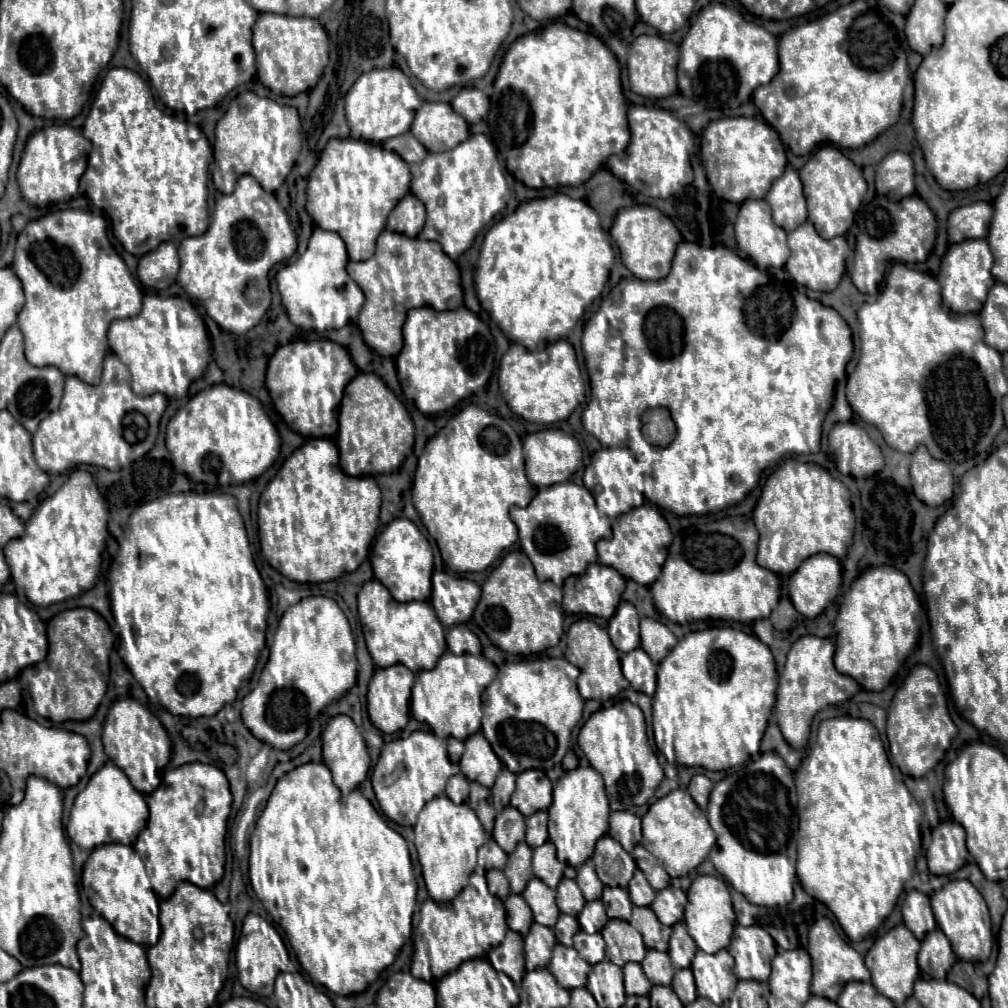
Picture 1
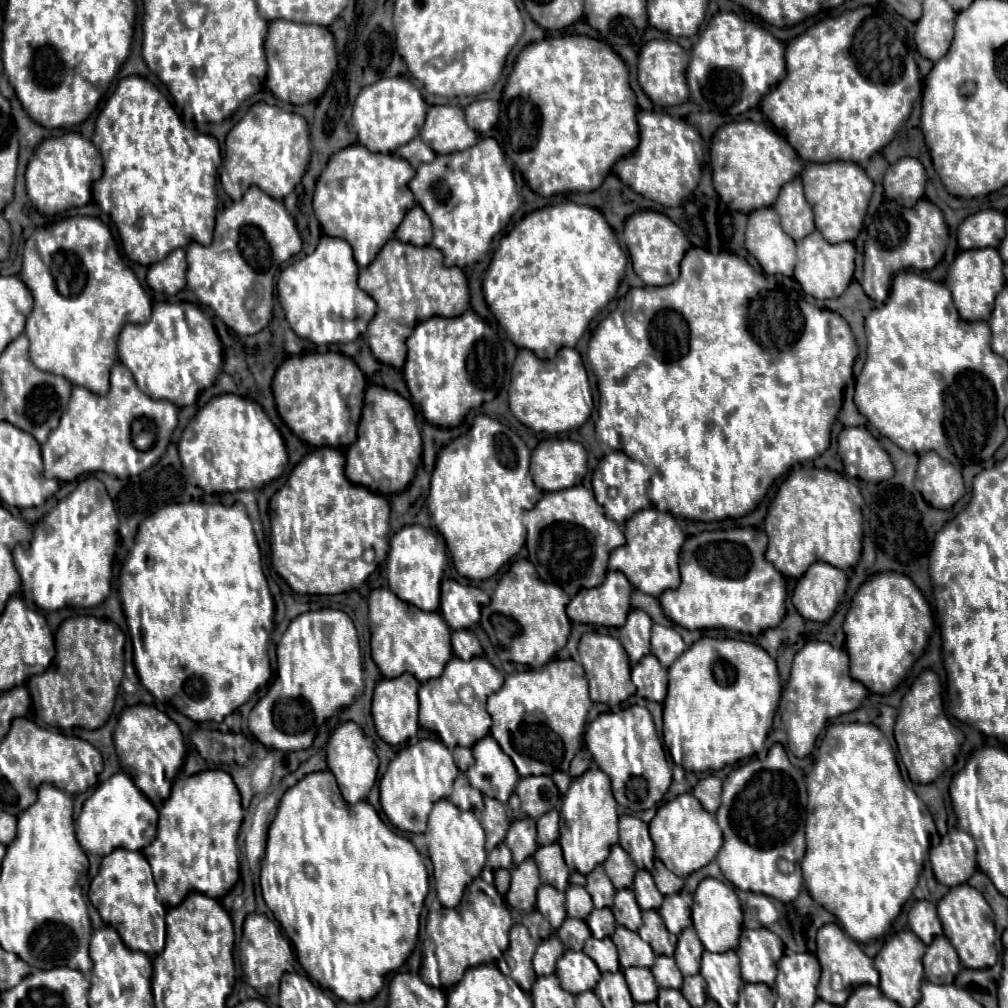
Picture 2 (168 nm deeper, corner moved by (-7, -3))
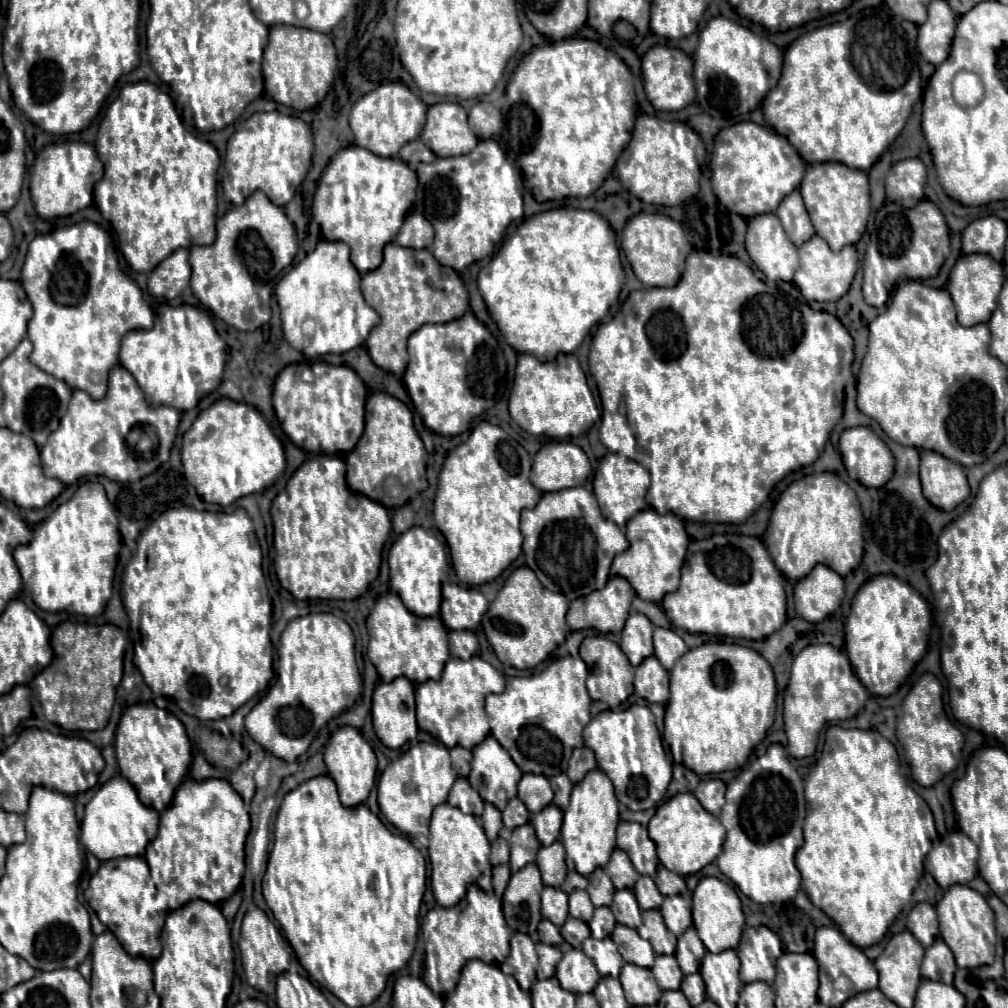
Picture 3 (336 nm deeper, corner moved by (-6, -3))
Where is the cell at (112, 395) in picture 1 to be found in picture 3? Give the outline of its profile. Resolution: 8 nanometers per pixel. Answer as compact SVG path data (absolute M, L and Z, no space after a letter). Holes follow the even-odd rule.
M115 366L109 374L109 390L103 400L93 400L83 390L73 390L73 398L69 402L69 410L59 422L59 428L49 436L47 444L41 448L41 466L43 474L61 480L63 484L73 484L83 476L107 476L119 484L127 484L137 476L145 476L153 472L159 464L169 458L169 450L173 446L181 412L171 406L153 408L135 378L123 368ZM135 424L151 424L155 426L159 438L159 450L153 460L139 460L137 468L133 460L129 460L125 436Z

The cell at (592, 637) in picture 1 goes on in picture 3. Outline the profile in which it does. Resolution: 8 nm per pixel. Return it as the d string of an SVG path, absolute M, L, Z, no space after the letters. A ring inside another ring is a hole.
M601 636L585 638L581 648L579 648L579 654L587 666L601 670L601 672L591 672L587 678L587 690L589 690L589 696L593 700L601 700L601 702L607 702L611 708L617 708L621 702L625 702L633 694L635 668L629 664L627 656L621 652L621 648L615 642L601 638Z

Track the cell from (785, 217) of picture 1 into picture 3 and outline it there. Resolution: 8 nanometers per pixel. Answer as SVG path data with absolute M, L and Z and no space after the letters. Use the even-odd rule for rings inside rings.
M799 190L787 194L781 200L781 204L779 204L779 208L777 208L775 214L779 216L779 220L781 220L787 236L791 238L791 242L797 248L815 234L813 224L809 220L809 214L805 210L805 204L803 204L803 198L801 198Z

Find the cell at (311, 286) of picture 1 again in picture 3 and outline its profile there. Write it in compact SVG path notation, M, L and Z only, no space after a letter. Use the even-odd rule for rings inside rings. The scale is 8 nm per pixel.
M321 240L317 248L311 254L307 254L305 260L291 266L275 286L275 296L281 308L285 340L293 348L303 352L303 356L307 358L317 358L321 354L341 354L365 344L371 328L379 324L379 314L363 300L359 282L361 282L361 276L349 260L349 246L345 242Z

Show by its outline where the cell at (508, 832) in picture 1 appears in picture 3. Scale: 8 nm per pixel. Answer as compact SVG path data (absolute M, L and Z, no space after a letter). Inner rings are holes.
M531 822L513 830L509 846L511 846L511 862L509 862L511 872L517 872L525 864L535 862L535 856L537 856L537 850L541 848L541 844L535 836L535 830L533 830Z

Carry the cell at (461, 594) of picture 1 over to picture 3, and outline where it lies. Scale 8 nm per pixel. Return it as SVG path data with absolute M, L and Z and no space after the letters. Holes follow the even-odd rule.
M457 584L443 586L441 620L449 630L477 630L489 602L475 588L461 588Z

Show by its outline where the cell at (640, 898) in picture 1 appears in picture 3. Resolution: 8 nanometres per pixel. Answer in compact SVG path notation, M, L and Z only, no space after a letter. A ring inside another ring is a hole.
M639 876L637 884L635 884L635 896L639 900L641 910L651 910L651 908L659 908L663 902L663 894L657 890L655 882L651 876Z

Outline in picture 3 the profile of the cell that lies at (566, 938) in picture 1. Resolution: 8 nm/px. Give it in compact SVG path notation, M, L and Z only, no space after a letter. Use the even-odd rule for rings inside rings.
M567 918L567 922L559 928L559 932L565 938L565 942L569 942L573 948L581 948L581 942L591 936L589 926L583 920L575 918Z

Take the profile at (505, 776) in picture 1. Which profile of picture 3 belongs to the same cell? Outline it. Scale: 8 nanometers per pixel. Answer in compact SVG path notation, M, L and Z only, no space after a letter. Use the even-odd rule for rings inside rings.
M511 798L507 808L503 810L503 824L505 824L507 830L513 830L521 824L527 824L529 818L531 818L531 814L527 812L525 804L519 798Z

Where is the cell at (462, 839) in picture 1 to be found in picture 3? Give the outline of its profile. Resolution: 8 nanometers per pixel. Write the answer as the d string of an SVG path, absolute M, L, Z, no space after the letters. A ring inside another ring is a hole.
M439 804L431 816L429 828L429 860L431 860L431 888L439 906L455 906L467 892L467 886L473 884L481 872L489 866L489 840L481 824L471 814L463 814L459 808L449 804Z

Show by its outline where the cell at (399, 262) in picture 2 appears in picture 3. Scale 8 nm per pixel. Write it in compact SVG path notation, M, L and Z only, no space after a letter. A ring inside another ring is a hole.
M389 242L383 250L383 264L361 278L363 298L381 316L381 322L371 330L365 346L371 360L395 376L401 376L407 366L407 338L427 322L451 322L463 316L469 308L467 290L459 274L441 266L429 250L403 248Z

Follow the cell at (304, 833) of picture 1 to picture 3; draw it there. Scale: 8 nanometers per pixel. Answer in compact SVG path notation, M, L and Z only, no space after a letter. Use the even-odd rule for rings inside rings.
M315 776L285 794L273 836L273 850L263 876L263 896L301 966L315 982L325 984L351 960L351 992L337 992L335 996L347 1006L371 1004L385 990L389 974L401 970L413 954L427 884L423 854L407 838L389 832L365 804L343 808L329 776Z

